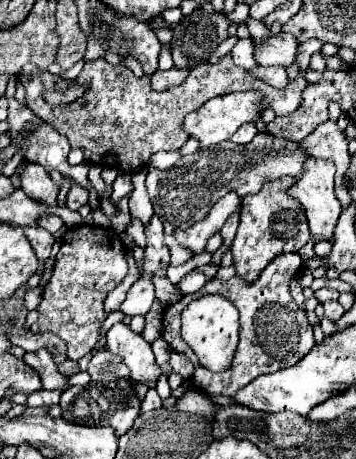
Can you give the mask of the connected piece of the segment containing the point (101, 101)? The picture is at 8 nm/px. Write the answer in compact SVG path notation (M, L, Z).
M224 55L218 63L206 63L206 65L198 65L196 69L190 71L190 75L176 87L170 87L166 91L154 91L150 87L150 77L144 75L144 77L136 77L132 73L130 67L126 67L124 63L118 63L118 65L112 65L108 63L106 59L94 59L94 61L86 61L84 63L84 69L80 73L78 79L78 85L84 85L86 91L82 97L78 97L76 101L68 103L68 105L50 105L48 101L44 101L44 95L42 91L44 89L66 89L72 79L62 79L60 75L52 75L52 73L42 73L42 71L36 71L32 75L20 75L22 77L22 85L26 89L26 105L40 117L44 119L46 123L52 123L62 135L68 137L70 141L70 147L76 149L76 147L82 147L86 151L86 161L92 163L92 165L102 165L102 167L116 167L118 171L124 171L124 173L134 173L134 171L140 171L146 167L148 159L152 153L158 153L158 151L178 151L188 135L182 131L182 121L184 121L184 115L202 107L208 99L212 97L218 97L218 95L226 95L226 93L234 93L234 91L260 91L263 99L260 102L261 109L274 109L276 115L284 115L284 113L292 113L298 105L300 105L300 95L306 87L306 81L304 81L304 75L300 73L296 81L290 81L290 85L286 87L286 91L278 91L274 87L270 87L268 83L260 81L252 71L246 71L242 67L238 67L234 61L232 61L232 55Z

